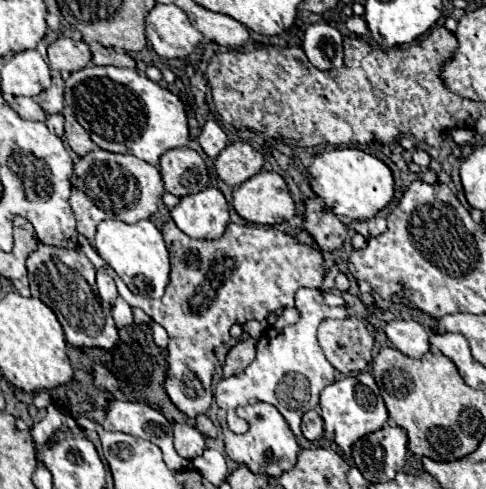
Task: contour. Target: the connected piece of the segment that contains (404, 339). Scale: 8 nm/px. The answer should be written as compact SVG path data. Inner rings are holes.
M394 320L384 328L392 344L410 358L422 358L430 352L428 332L414 320Z

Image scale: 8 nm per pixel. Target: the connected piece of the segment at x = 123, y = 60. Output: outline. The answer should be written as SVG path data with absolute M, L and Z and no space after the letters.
M100 44L92 46L92 62L98 66L126 66L126 68L136 68L136 62L124 54L124 52L116 52L116 50L108 50Z

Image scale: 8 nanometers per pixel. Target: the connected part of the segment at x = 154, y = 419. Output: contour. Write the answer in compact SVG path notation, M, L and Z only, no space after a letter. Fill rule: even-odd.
M114 400L108 408L103 427L110 432L124 432L154 442L156 446L160 446L166 466L174 472L192 468L192 462L178 456L172 444L172 422L148 404Z

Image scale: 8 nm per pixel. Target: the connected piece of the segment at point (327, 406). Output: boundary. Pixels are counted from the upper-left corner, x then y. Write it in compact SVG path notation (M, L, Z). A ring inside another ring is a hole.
M358 372L352 376L344 376L328 384L320 394L320 416L324 420L326 432L334 434L334 442L342 448L342 452L352 458L352 448L356 440L380 430L388 422L388 410L380 396L380 390L374 382L374 376L368 372Z

